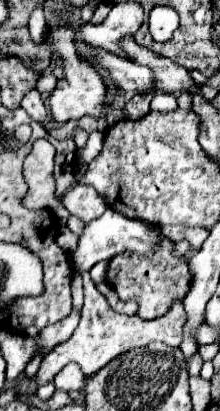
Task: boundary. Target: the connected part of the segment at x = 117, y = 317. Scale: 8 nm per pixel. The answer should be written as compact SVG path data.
M76 266L74 267L76 275L82 276L82 284L84 284L84 308L82 308L82 316L80 316L80 324L74 330L72 338L60 346L56 346L50 354L44 356L40 370L36 374L36 384L48 384L54 380L54 376L68 364L68 362L76 362L80 366L80 370L84 372L84 376L90 376L94 372L98 372L102 366L106 366L112 358L120 356L122 352L128 352L130 348L136 346L146 346L148 342L160 340L166 342L168 346L178 346L182 342L182 324L186 324L186 310L182 308L180 302L176 302L172 306L172 310L166 316L160 316L156 320L142 320L138 316L124 316L124 314L116 314L106 298L96 290L94 282L90 280L89 272L82 272Z

